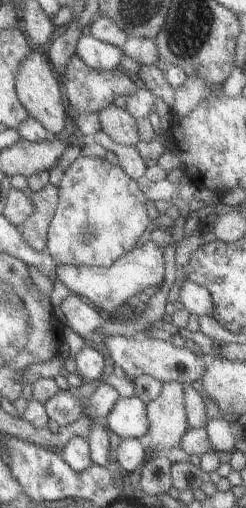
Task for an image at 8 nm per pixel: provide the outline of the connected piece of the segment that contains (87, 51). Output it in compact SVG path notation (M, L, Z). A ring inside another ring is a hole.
M81 35L75 45L75 55L86 65L99 70L111 70L119 66L122 50L115 45L89 35Z

